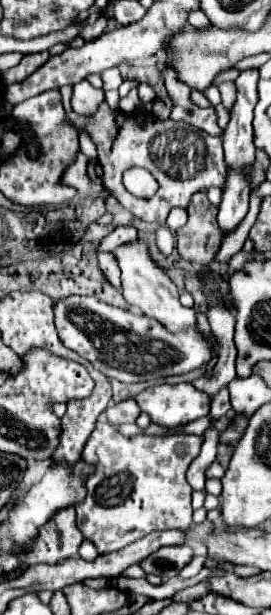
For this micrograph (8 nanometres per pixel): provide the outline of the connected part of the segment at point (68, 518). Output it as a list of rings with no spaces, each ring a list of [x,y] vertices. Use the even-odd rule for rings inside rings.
[[[75,508],[57,512],[47,526],[39,530],[33,552],[23,556],[23,566],[33,564],[57,564],[61,560],[77,556],[83,542],[83,534],[75,526]]]

